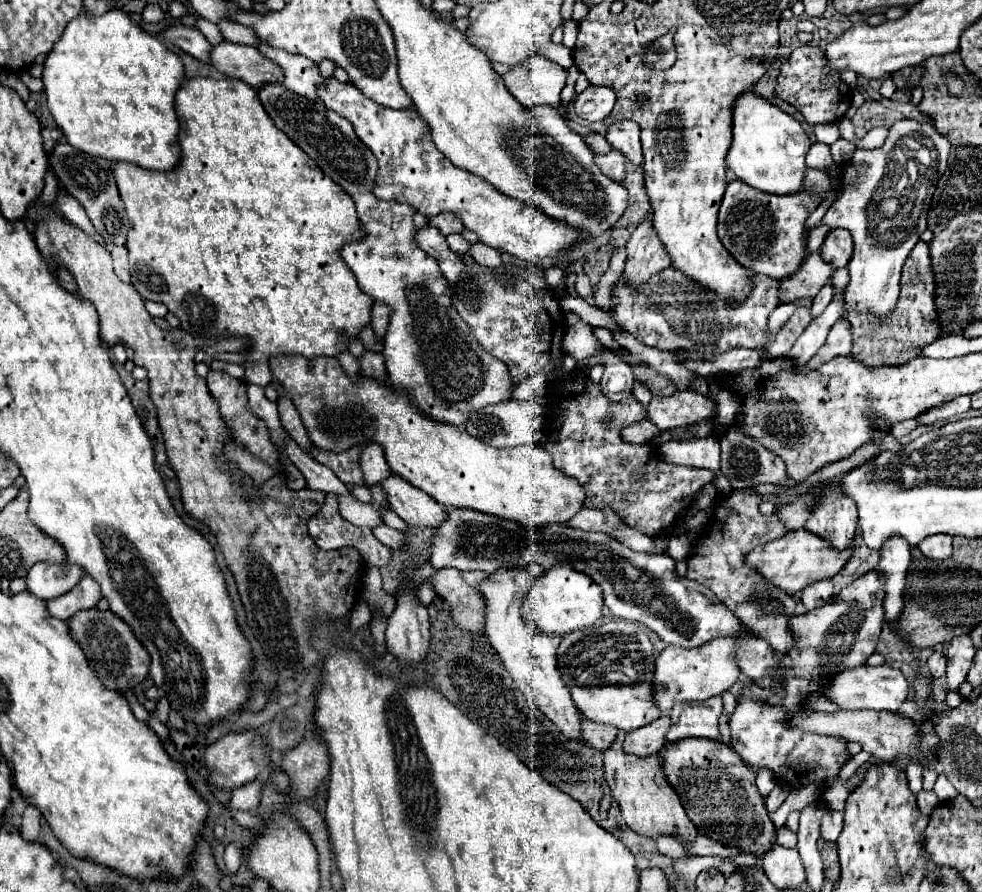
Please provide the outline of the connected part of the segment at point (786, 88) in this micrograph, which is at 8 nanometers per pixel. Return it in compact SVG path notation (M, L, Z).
M799 46L791 52L787 62L783 62L775 86L777 96L795 106L811 126L839 122L851 104L851 88L841 82L837 72L827 72L823 64L827 64L827 60L823 60L821 48Z

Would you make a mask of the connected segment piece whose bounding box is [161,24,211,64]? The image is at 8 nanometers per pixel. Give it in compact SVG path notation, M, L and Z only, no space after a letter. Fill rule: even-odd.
M171 26L167 30L163 30L161 34L167 42L175 44L177 48L181 48L183 52L187 52L189 56L211 64L211 44L207 42L207 38L197 30L197 28L189 28L189 26Z

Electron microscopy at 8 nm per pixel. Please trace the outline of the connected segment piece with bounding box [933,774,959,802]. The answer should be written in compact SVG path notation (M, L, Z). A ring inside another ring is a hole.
M941 774L939 778L937 778L937 782L935 782L935 788L933 788L933 792L941 798L941 800L955 800L957 796L959 796L959 792L951 786L951 782Z

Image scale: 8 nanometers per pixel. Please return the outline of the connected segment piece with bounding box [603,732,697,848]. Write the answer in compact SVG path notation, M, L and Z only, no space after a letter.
M619 732L617 742L603 752L605 758L605 778L611 788L611 796L619 802L623 820L627 826L649 838L657 838L661 834L667 836L683 836L683 848L691 844L691 840L697 836L697 828L685 814L685 808L677 796L677 792L665 782L663 768L659 756L633 756L623 752L623 732Z

